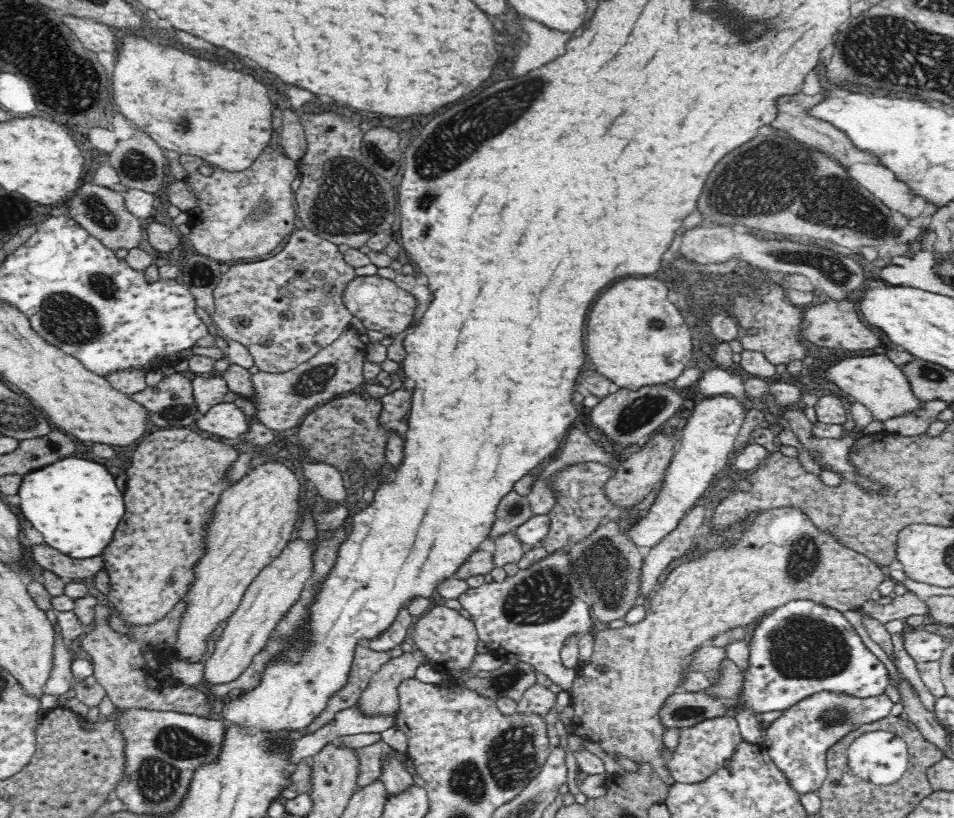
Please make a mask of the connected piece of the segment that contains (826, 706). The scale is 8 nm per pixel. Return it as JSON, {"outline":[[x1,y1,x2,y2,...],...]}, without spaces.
{"outline":[[822,690,783,710,766,728,762,746,767,750,772,763,785,774,790,788,796,794,801,797,802,794,817,792,828,774,828,750,860,726,890,716,893,705,890,696,885,693,859,698,852,694]]}

